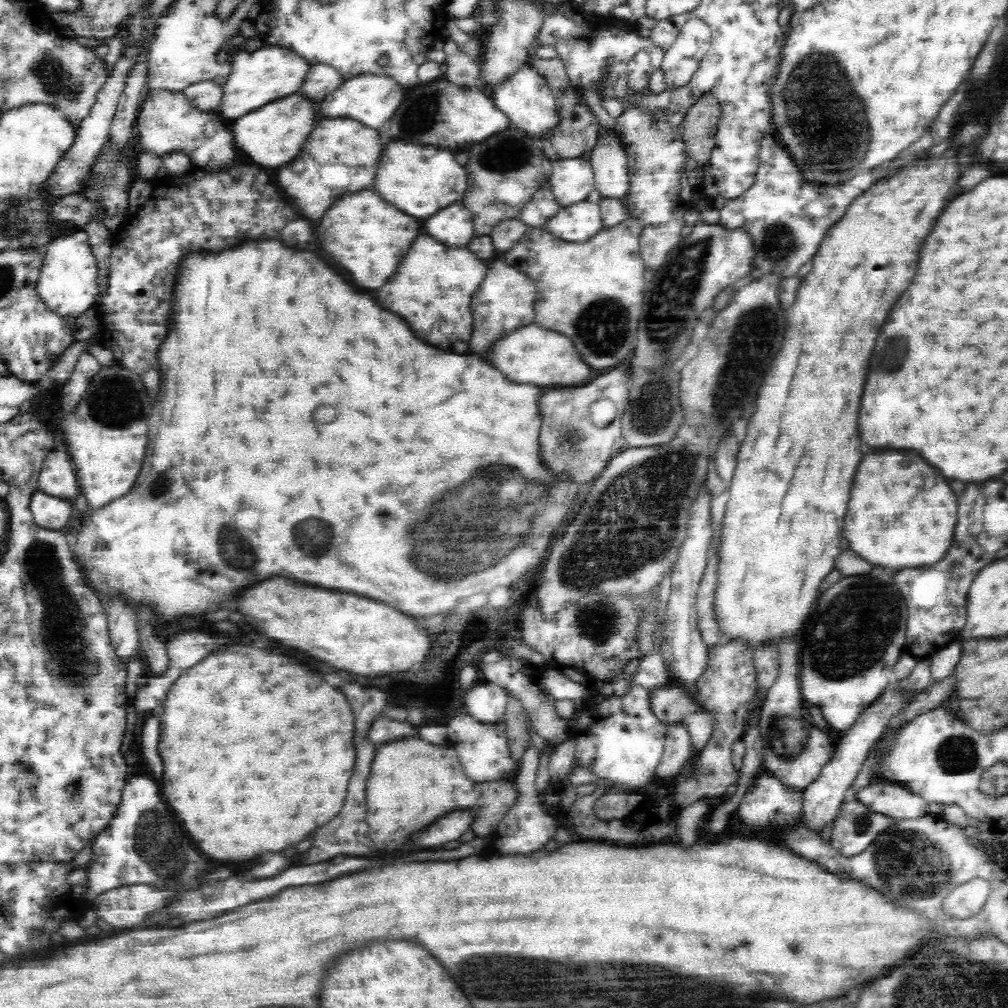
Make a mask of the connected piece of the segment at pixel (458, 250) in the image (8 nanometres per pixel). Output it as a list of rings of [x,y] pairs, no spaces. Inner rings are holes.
[[[430,235],[416,236],[396,266],[396,272],[374,292],[374,300],[380,308],[398,314],[412,328],[416,338],[448,352],[464,352],[472,334],[470,298],[486,271],[487,262],[467,246],[452,247]],[[448,326],[452,328],[450,334],[444,330]]]

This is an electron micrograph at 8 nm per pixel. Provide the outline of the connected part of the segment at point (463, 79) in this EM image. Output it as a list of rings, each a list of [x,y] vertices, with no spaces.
[[[444,39],[443,50],[446,61],[446,78],[460,89],[476,89],[480,85],[480,66],[452,42]]]

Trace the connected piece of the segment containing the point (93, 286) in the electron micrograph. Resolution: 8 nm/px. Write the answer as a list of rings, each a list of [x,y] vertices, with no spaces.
[[[79,231],[52,239],[44,254],[40,272],[39,293],[48,308],[61,316],[80,317],[94,308],[98,291],[99,268],[94,251],[89,243],[88,233]]]

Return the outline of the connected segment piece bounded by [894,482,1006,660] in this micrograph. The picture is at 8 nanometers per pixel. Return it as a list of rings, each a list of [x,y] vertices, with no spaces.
[[[990,482],[986,486],[968,486],[964,496],[960,496],[958,500],[958,526],[956,526],[956,536],[952,542],[952,548],[948,548],[946,556],[942,562],[937,562],[930,568],[908,568],[908,570],[900,570],[898,574],[894,574],[894,584],[898,586],[900,594],[904,596],[907,606],[907,631],[905,632],[905,641],[903,651],[905,654],[913,656],[920,660],[927,657],[928,654],[936,652],[944,645],[958,639],[960,630],[963,629],[967,619],[967,594],[972,581],[976,579],[982,568],[988,566],[994,560],[994,554],[1004,548],[1004,536],[990,536],[990,533],[984,529],[984,506],[988,504],[990,498],[998,498],[1000,490],[998,486],[1004,486],[1002,482]]]

